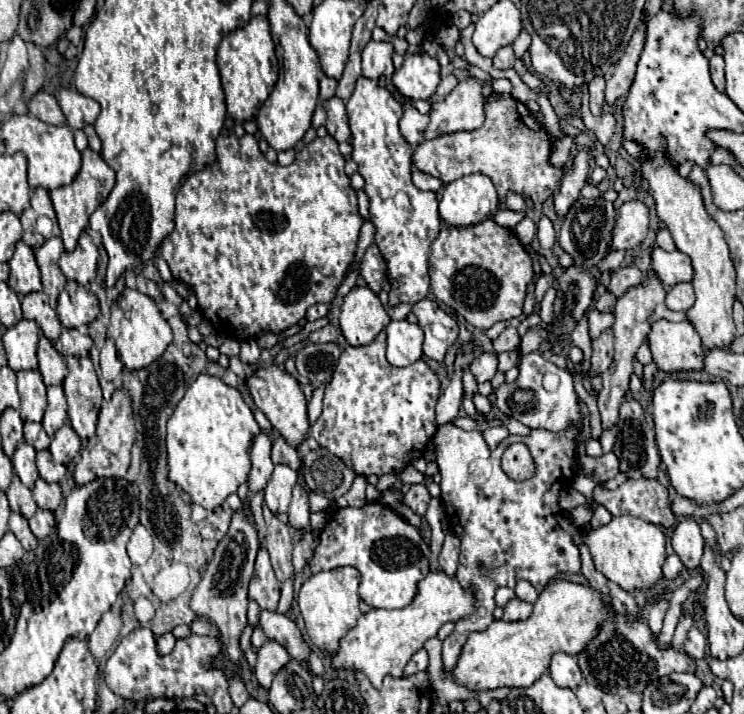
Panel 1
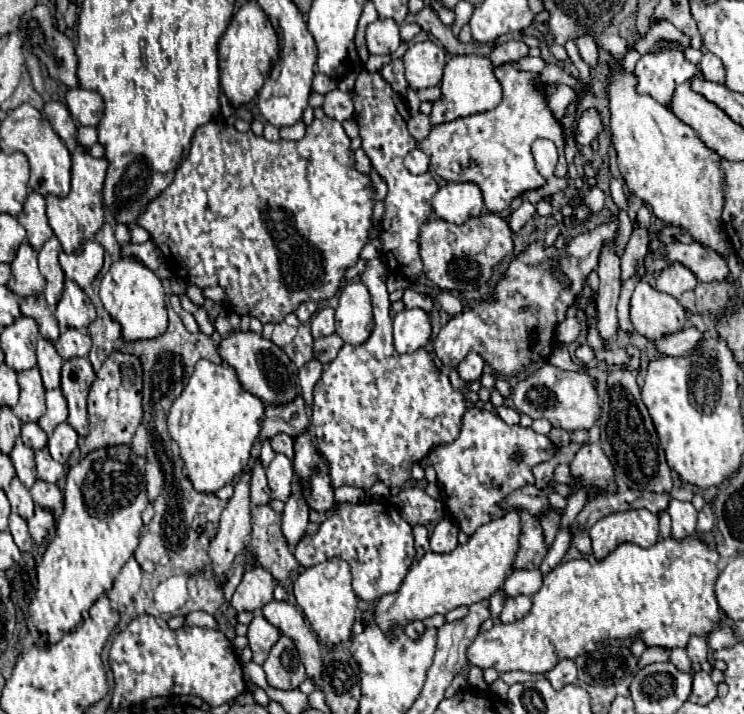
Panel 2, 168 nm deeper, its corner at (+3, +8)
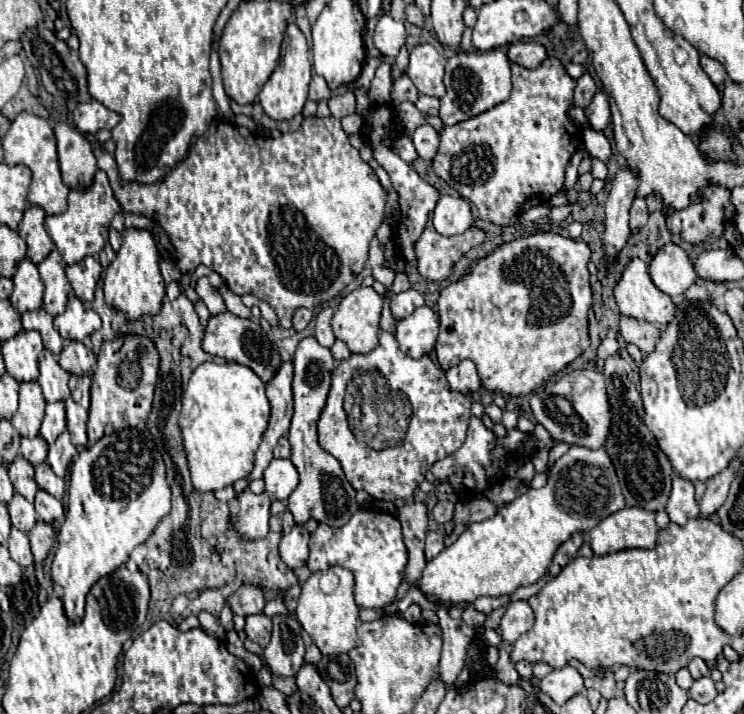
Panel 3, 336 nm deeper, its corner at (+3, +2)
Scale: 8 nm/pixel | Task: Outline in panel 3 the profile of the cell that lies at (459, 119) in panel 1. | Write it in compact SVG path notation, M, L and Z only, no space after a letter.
M502 50L474 52L474 54L454 54L446 62L446 96L440 100L440 118L444 126L458 124L472 116L478 116L496 104L510 98L512 80L510 80L510 60Z

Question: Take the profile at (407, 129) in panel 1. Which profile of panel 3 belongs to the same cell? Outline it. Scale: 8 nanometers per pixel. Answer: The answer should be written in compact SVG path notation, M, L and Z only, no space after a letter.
M424 124L424 126L416 128L416 132L412 134L412 140L414 140L416 152L422 160L432 160L434 158L436 150L438 150L438 144L440 144L440 136L430 124Z

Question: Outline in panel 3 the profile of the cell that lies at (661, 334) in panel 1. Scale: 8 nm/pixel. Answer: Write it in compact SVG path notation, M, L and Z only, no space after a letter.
M630 258L626 270L612 290L620 312L626 316L660 326L666 326L674 316L674 302L654 286L648 274L648 264L640 258Z

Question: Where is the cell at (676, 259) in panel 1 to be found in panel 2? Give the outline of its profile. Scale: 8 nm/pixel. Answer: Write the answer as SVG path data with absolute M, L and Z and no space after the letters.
M678 240L670 242L666 246L666 260L686 264L686 268L694 272L698 282L714 282L714 280L722 282L728 274L726 260L716 252L702 248L696 242L692 244L682 244Z

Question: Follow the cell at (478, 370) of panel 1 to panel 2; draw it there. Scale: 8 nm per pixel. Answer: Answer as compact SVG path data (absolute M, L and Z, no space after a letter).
M470 352L460 364L458 364L458 374L460 374L460 378L462 380L480 380L480 376L482 376L482 368L484 368L484 360L482 360L482 356L478 356L476 352Z

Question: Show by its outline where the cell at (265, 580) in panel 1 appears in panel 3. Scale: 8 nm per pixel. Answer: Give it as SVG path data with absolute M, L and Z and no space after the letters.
M244 584L240 586L236 592L232 592L226 598L226 604L230 606L230 610L238 616L250 616L250 614L260 614L264 608L264 594L258 586L252 584Z

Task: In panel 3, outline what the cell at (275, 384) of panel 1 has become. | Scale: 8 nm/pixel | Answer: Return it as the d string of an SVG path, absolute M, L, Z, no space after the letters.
M228 310L218 316L208 318L208 324L204 328L202 348L212 356L220 356L224 360L234 360L238 364L252 368L264 382L268 382L274 376L276 368L280 366L280 362L272 362L272 342L268 338L268 334L260 328L260 324L252 318L234 316Z

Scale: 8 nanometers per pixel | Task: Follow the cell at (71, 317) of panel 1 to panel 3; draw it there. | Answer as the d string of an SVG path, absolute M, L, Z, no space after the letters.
M70 296L64 314L54 318L54 326L62 334L62 338L84 340L100 328L100 316L82 300Z

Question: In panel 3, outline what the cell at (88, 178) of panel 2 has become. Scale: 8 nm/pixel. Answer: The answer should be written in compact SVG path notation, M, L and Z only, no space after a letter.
M98 170L94 176L94 184L86 190L70 190L68 194L68 210L64 214L58 216L46 216L46 232L52 238L52 242L56 244L58 252L62 254L66 264L74 264L80 262L86 256L96 256L106 240L108 240L108 228L110 228L110 220L120 212L120 204L114 198L114 192L108 184L108 176Z

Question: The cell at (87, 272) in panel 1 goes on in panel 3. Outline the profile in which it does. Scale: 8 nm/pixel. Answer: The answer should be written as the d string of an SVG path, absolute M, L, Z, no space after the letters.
M92 256L76 262L74 266L66 266L68 282L72 284L76 296L82 298L82 302L94 300L94 290L96 290L96 284L100 280L100 274L102 274L102 266Z

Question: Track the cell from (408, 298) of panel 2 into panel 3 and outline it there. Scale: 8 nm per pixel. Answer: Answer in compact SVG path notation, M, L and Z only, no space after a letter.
M404 290L390 298L390 314L394 320L402 320L410 316L420 306L424 306L424 298L416 290Z

